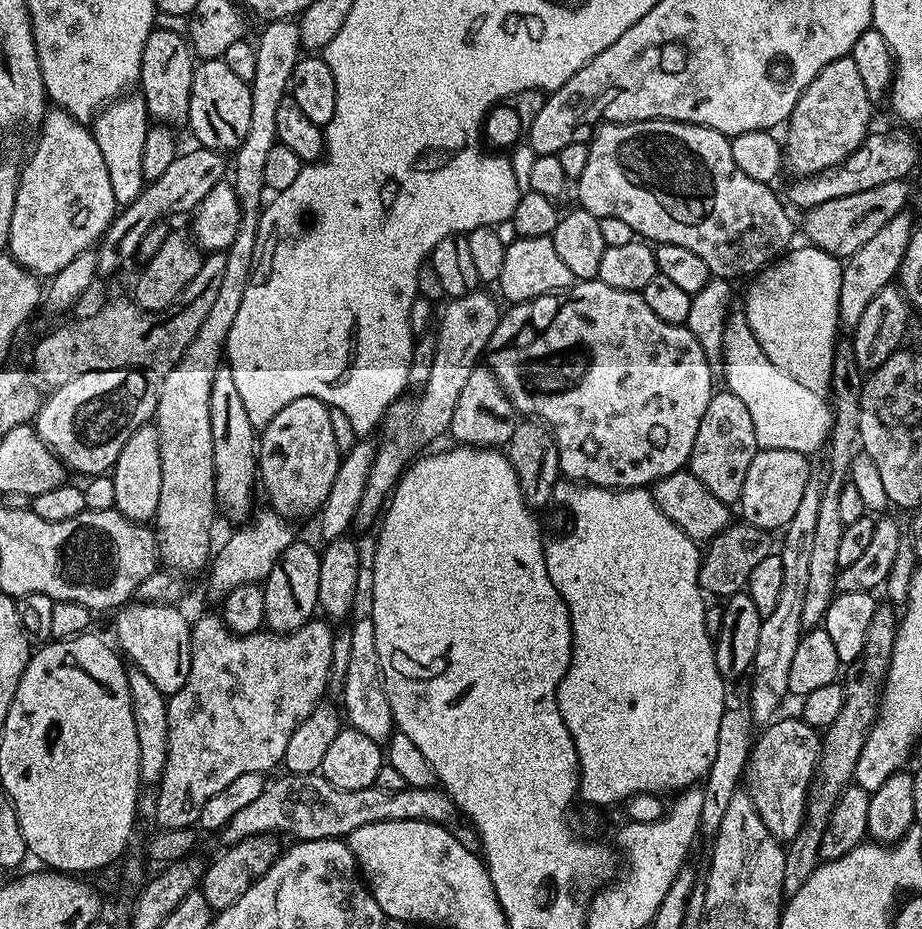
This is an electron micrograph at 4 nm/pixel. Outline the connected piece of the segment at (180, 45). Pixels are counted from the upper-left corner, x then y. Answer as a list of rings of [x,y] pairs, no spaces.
[[[153,27],[150,38],[146,38],[146,50],[142,50],[138,92],[143,96],[148,115],[155,123],[177,126],[187,121],[193,78],[194,53],[187,39],[174,30]]]

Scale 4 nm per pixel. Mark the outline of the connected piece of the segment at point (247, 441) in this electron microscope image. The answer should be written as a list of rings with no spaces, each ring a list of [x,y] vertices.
[[[221,366],[214,374],[214,386],[210,390],[210,435],[214,438],[214,478],[216,479],[216,506],[221,517],[244,522],[253,515],[252,487],[258,484],[258,430],[246,415],[246,406],[238,395],[234,374],[227,366]]]

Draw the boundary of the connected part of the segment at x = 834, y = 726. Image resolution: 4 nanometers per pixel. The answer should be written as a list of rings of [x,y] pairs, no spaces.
[[[890,602],[877,603],[874,617],[870,620],[869,629],[866,630],[866,643],[863,652],[858,660],[845,667],[842,676],[844,700],[841,713],[823,731],[819,766],[809,784],[804,824],[798,834],[785,847],[784,865],[782,866],[782,886],[785,897],[792,896],[798,890],[802,890],[802,882],[806,882],[806,878],[810,878],[810,874],[814,874],[814,870],[822,862],[820,848],[826,822],[829,821],[829,816],[833,813],[837,798],[841,796],[842,790],[847,788],[855,777],[864,738],[879,712],[880,694],[883,692],[889,663],[892,661],[897,623],[898,612],[895,605]]]

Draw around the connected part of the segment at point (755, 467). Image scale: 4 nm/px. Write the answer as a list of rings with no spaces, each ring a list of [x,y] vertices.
[[[759,449],[754,462],[750,462],[750,470],[746,470],[746,482],[742,482],[738,509],[744,515],[741,516],[743,523],[783,530],[798,511],[802,494],[806,494],[806,486],[810,483],[808,462],[809,457],[797,450]]]

